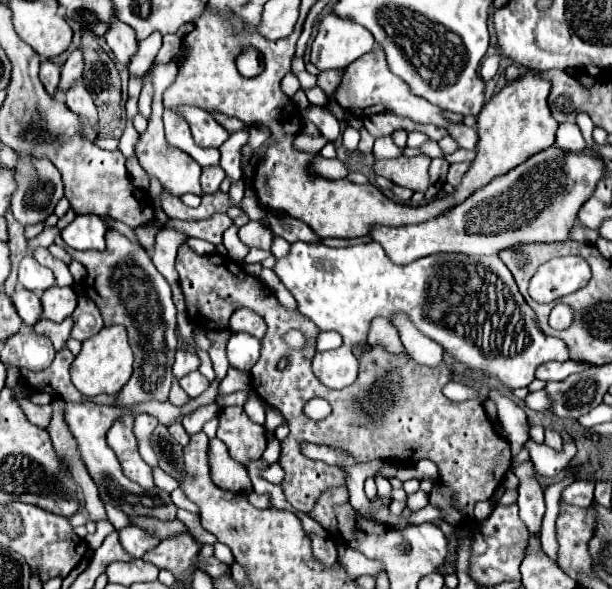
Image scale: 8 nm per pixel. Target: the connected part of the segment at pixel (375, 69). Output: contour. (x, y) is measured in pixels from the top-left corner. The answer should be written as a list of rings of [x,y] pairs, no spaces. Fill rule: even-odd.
[[[373,47],[369,53],[365,53],[363,57],[359,57],[355,63],[351,63],[347,69],[345,69],[345,77],[337,89],[337,103],[343,107],[343,109],[349,109],[355,117],[359,119],[365,119],[365,117],[371,117],[371,115],[377,115],[377,113],[395,113],[395,115],[403,115],[403,117],[409,117],[417,123],[433,123],[437,127],[447,127],[447,119],[443,117],[443,111],[429,103],[427,99],[421,99],[421,97],[415,97],[407,83],[403,83],[403,79],[399,79],[397,75],[393,75],[385,63],[385,55],[383,55],[383,49],[381,47]]]

